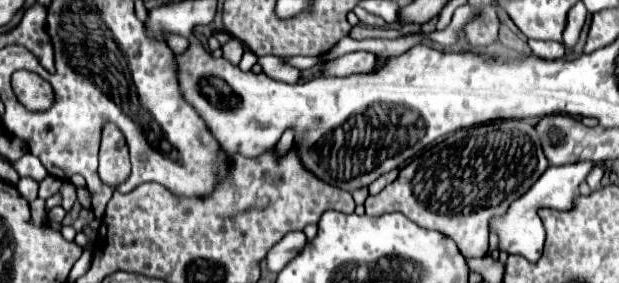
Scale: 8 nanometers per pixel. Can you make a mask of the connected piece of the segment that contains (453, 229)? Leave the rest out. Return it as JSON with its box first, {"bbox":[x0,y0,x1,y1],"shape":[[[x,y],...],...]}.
{"bbox":[366,120,550,258],"shape":[[[500,120],[464,128],[428,148],[422,156],[414,158],[380,194],[368,196],[366,214],[382,216],[386,212],[402,212],[418,226],[438,230],[456,240],[456,246],[466,258],[484,256],[488,252],[488,224],[492,216],[502,216],[508,210],[508,204],[528,192],[528,188],[532,188],[532,184],[546,172],[548,166],[550,164],[542,152],[538,134],[528,120]]]}

